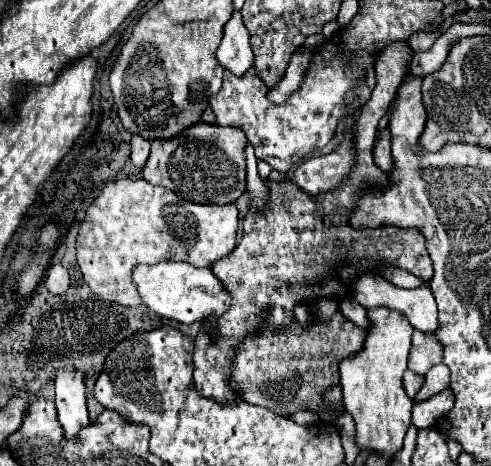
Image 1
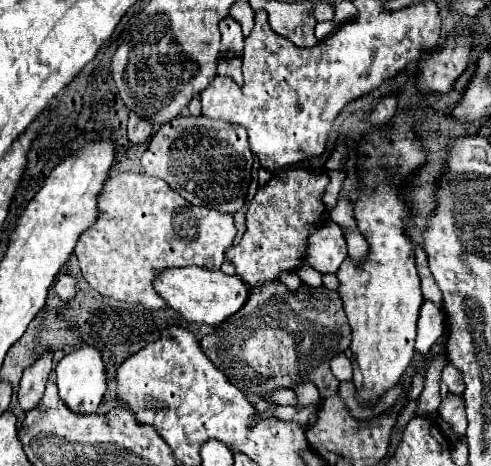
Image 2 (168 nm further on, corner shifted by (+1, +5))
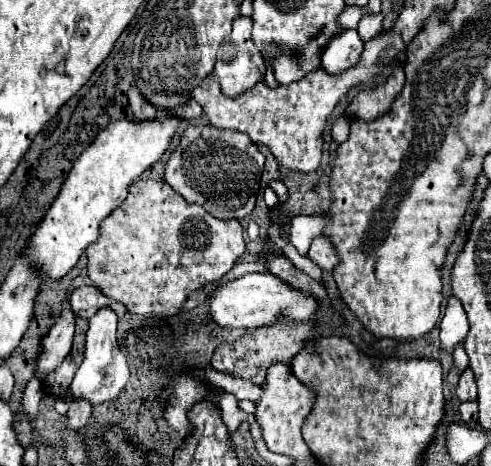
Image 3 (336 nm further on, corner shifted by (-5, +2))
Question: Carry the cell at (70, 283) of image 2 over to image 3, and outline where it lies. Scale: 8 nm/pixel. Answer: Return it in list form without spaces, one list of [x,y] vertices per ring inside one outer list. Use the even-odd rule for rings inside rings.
[[[80,286],[70,294],[70,306],[72,312],[80,318],[92,318],[100,308],[104,306],[112,306],[112,310],[116,312],[119,318],[122,318],[126,313],[126,307],[119,303],[114,302],[112,298],[104,296],[96,286]]]

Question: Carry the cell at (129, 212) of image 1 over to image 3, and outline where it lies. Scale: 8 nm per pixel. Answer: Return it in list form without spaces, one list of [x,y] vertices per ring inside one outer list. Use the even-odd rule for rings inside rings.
[[[140,178],[128,188],[128,198],[102,222],[98,242],[86,248],[88,278],[92,284],[116,302],[122,302],[130,314],[140,316],[178,314],[194,290],[208,282],[218,282],[242,254],[244,240],[240,222],[222,222],[202,212],[198,204],[186,202],[172,186],[154,178]]]

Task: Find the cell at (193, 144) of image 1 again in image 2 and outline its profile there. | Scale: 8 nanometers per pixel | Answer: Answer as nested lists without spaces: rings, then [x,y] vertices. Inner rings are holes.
[[[176,117],[164,123],[142,155],[144,171],[164,179],[188,203],[230,215],[244,207],[252,163],[254,153],[250,151],[246,129],[208,117]]]

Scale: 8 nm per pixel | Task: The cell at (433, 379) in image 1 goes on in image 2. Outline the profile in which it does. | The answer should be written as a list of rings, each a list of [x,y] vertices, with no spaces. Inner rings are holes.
[[[450,363],[444,367],[442,371],[442,379],[446,381],[450,393],[456,393],[456,395],[462,395],[464,393],[464,381],[462,381],[462,375],[460,371],[456,371],[456,367],[452,367]]]

